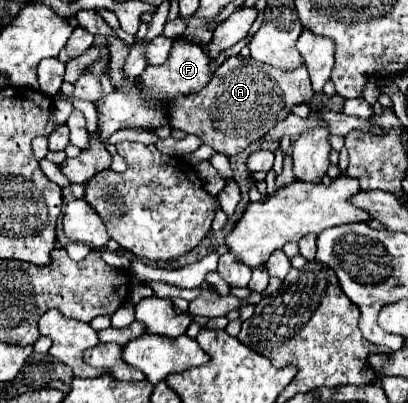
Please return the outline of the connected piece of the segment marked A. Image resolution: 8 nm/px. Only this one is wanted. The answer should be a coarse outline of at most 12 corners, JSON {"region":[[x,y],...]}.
{"region":[[229,57],[169,123],[237,155],[315,95],[305,67]]}

